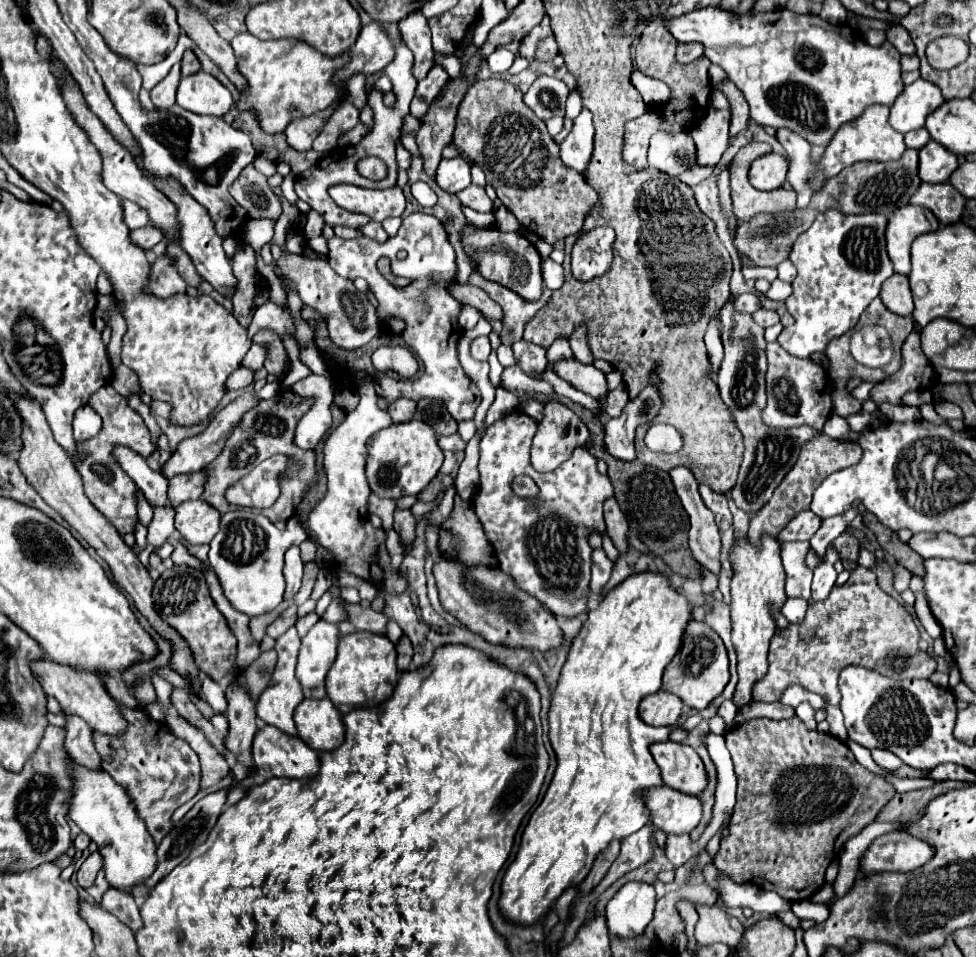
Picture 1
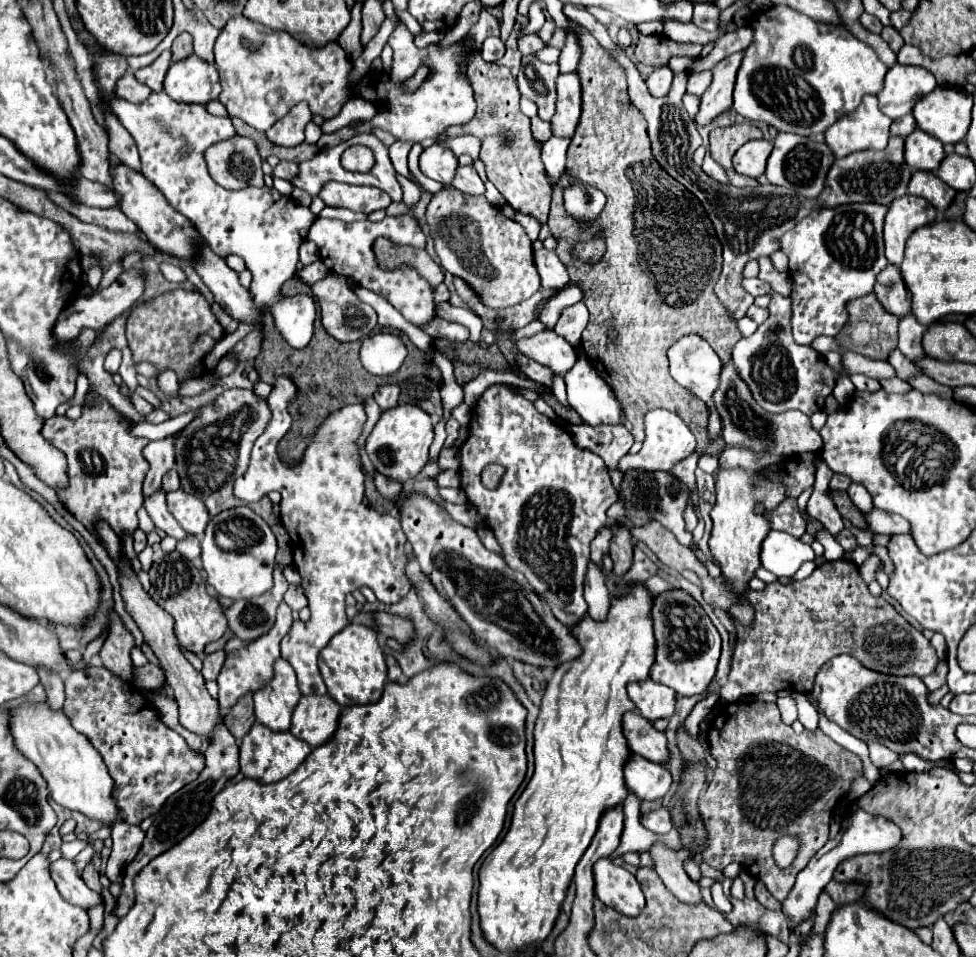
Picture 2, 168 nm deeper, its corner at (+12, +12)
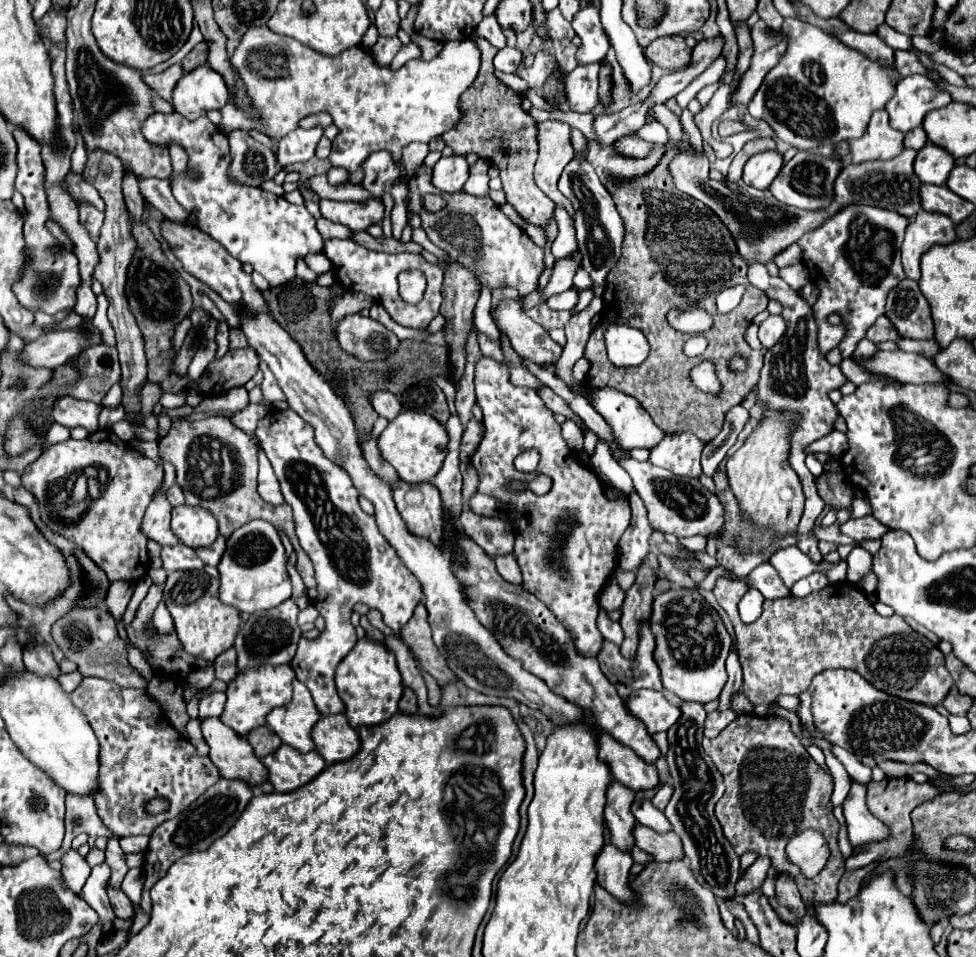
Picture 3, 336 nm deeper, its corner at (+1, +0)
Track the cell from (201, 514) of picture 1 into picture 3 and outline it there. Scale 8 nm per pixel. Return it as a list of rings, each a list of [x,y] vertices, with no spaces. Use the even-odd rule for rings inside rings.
[[[185,504],[173,508],[171,516],[171,528],[175,536],[189,548],[211,546],[219,536],[217,520],[205,508],[191,508]]]

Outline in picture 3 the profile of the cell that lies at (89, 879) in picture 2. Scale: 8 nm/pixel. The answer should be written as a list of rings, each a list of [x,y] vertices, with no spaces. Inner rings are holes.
[[[107,886],[107,896],[111,900],[111,906],[113,906],[117,918],[129,918],[133,914],[133,904],[121,890]]]

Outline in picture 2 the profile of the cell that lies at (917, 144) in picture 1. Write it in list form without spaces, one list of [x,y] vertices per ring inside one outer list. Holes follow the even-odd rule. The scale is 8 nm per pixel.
[[[908,114],[908,116],[892,122],[890,134],[892,134],[892,136],[904,136],[904,138],[906,138],[914,128],[916,128],[916,120],[914,120],[912,114]]]

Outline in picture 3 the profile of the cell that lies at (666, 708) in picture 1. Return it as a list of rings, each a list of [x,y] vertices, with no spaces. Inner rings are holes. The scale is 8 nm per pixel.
[[[657,690],[633,692],[633,696],[629,696],[629,700],[625,704],[627,704],[629,712],[647,726],[649,734],[669,730],[681,716],[679,706],[671,704]]]

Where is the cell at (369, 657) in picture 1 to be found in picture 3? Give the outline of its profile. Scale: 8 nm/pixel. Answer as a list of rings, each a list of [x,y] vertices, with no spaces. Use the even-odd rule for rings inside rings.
[[[373,638],[357,640],[353,650],[339,662],[335,684],[345,704],[345,716],[353,728],[387,722],[397,712],[397,702],[403,694],[403,682],[393,652],[383,642]]]

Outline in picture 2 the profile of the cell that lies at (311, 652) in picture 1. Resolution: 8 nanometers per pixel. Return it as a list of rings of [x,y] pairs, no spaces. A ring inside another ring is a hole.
[[[278,378],[268,396],[272,418],[254,442],[248,472],[244,478],[236,480],[234,496],[244,502],[256,502],[270,490],[282,494],[280,512],[282,516],[292,516],[292,524],[284,524],[284,528],[292,538],[294,566],[302,576],[302,588],[312,612],[306,624],[292,624],[290,632],[282,638],[282,658],[296,670],[302,694],[326,694],[326,686],[318,672],[318,654],[330,638],[346,626],[346,594],[368,586],[382,604],[396,604],[408,594],[412,584],[404,574],[408,558],[404,554],[406,536],[400,528],[400,520],[362,504],[364,474],[356,440],[366,422],[364,408],[352,406],[330,416],[328,422],[318,428],[302,460],[290,466],[278,456],[277,446],[291,428],[288,400],[292,400],[294,394],[296,386],[288,382],[288,378]]]

